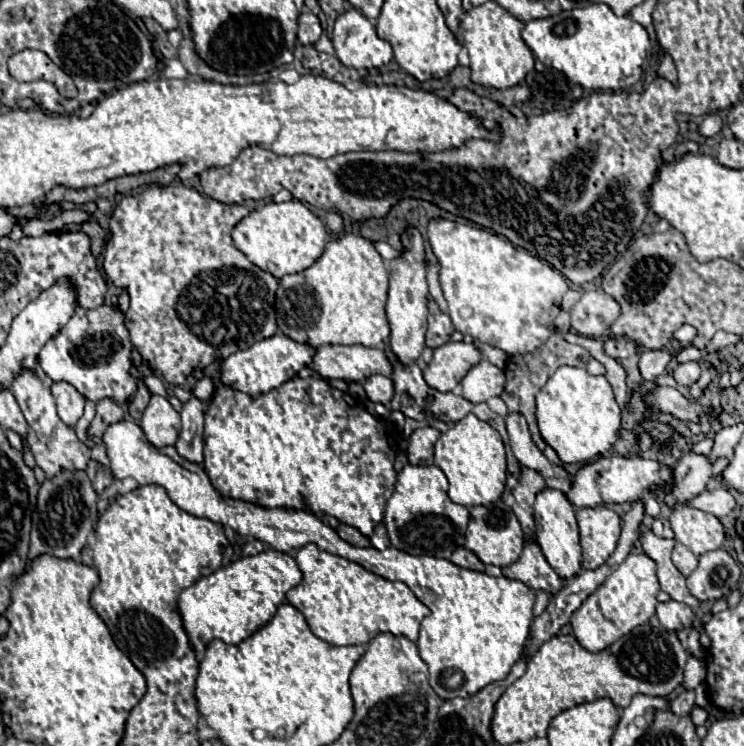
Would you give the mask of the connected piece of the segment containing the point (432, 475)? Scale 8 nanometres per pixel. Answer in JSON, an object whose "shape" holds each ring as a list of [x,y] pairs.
{"shape":[[[406,464],[398,474],[394,494],[386,504],[384,524],[388,530],[390,544],[398,550],[416,556],[450,558],[450,554],[464,546],[464,534],[470,520],[470,512],[454,504],[448,498],[448,480],[438,466],[412,466]]]}

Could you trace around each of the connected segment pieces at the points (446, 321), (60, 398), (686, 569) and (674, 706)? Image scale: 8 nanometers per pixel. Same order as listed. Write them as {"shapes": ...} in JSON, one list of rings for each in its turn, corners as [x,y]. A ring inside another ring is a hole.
{"shapes":[[[[434,298],[428,300],[428,336],[426,336],[426,346],[436,350],[440,348],[442,344],[446,344],[454,332],[454,326],[452,326],[452,320],[448,318],[446,312],[442,312],[438,308],[438,304],[434,302]]],[[[54,382],[50,390],[52,390],[52,396],[56,398],[60,420],[66,426],[74,428],[76,422],[80,420],[80,416],[84,414],[86,398],[74,386],[70,386],[68,382]]],[[[676,542],[674,550],[672,550],[672,562],[684,576],[690,576],[698,566],[698,556],[692,550],[688,550],[686,546],[682,546],[680,542]]],[[[684,690],[682,694],[678,694],[678,696],[674,698],[674,702],[670,702],[670,710],[672,710],[674,714],[680,714],[680,716],[690,714],[690,710],[694,708],[694,698],[696,698],[694,690]]]]}

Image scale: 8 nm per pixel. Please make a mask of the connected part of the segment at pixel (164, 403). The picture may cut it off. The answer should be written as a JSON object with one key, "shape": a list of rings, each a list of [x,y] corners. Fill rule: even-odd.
{"shape":[[[154,394],[140,422],[146,438],[158,448],[174,446],[180,434],[180,426],[180,414],[170,406],[166,398]]]}

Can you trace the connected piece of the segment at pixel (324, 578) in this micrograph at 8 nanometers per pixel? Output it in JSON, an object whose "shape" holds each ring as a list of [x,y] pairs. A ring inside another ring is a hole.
{"shape":[[[306,544],[296,552],[296,564],[302,572],[302,582],[294,586],[286,598],[298,608],[310,630],[324,642],[334,646],[368,644],[382,632],[418,640],[420,622],[430,610],[414,596],[404,582],[390,582],[364,570],[360,564],[320,550],[316,544]]]}

